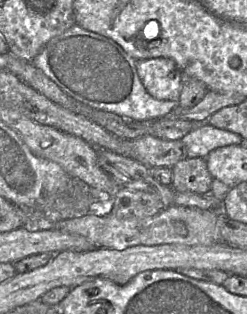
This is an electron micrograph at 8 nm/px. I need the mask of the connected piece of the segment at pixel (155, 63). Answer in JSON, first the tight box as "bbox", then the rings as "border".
{"bbox":[136,58,182,101],"border":[[[148,58],[136,61],[138,76],[146,91],[155,99],[178,101],[182,71],[173,59]]]}

